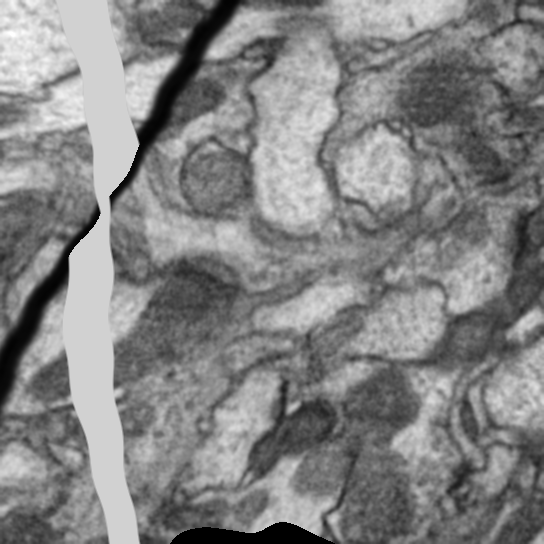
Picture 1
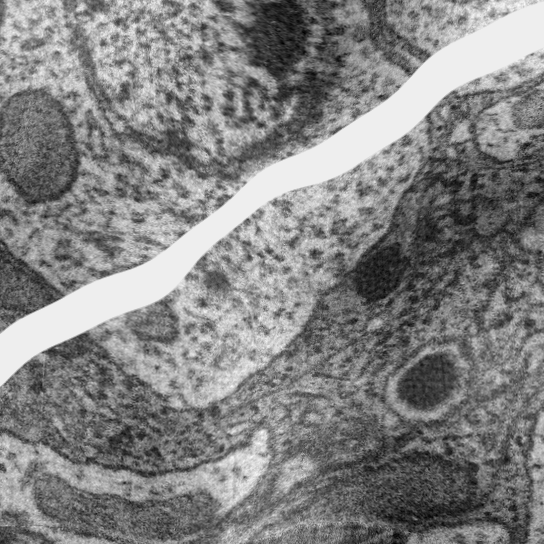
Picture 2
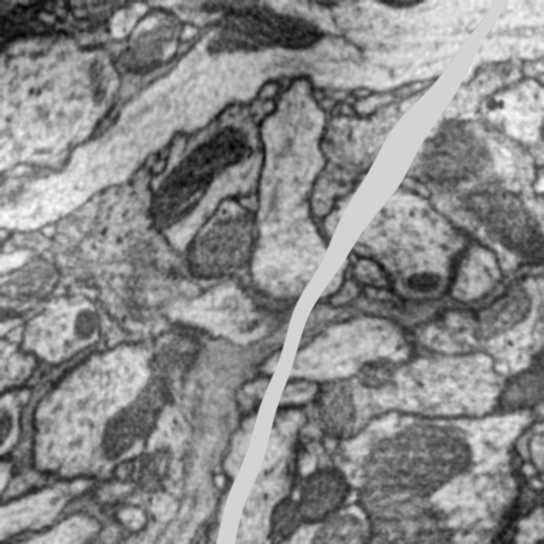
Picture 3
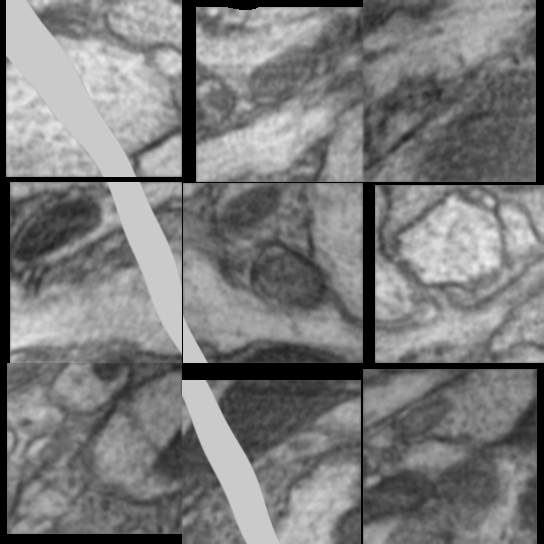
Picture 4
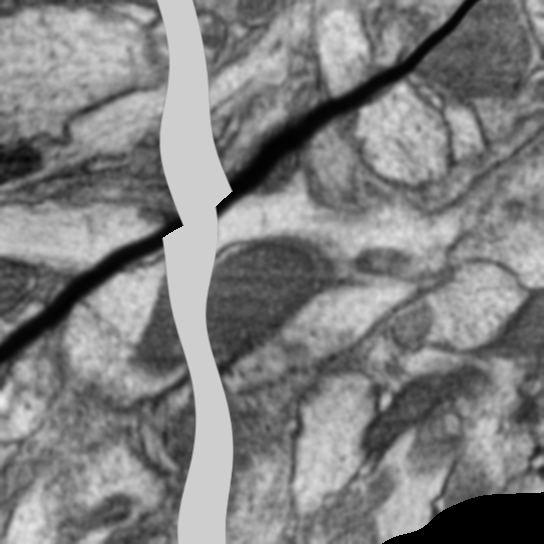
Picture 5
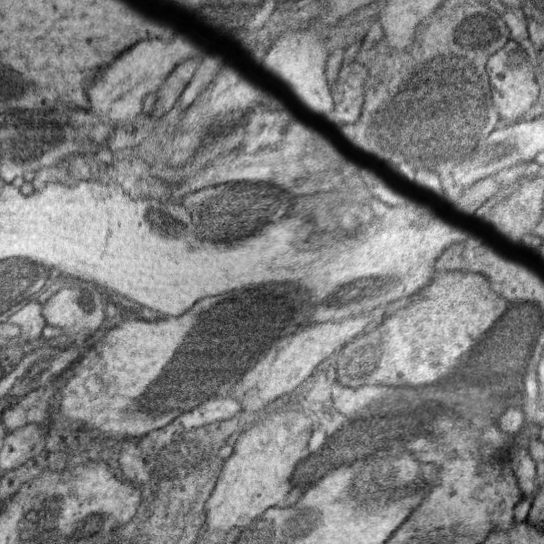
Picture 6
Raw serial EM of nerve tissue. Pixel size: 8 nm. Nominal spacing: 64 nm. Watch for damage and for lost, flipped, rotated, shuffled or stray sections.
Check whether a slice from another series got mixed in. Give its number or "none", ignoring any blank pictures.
2

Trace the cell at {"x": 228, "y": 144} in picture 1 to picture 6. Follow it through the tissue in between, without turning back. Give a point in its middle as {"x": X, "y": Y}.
{"x": 265, "y": 124}

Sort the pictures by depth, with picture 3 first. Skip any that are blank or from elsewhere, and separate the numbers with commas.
3, 1, 4, 5, 6

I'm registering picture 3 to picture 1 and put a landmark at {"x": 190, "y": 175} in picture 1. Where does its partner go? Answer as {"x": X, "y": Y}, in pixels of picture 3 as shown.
{"x": 200, "y": 244}

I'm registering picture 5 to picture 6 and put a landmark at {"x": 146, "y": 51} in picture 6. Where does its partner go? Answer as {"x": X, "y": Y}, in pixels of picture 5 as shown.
{"x": 141, "y": 98}

